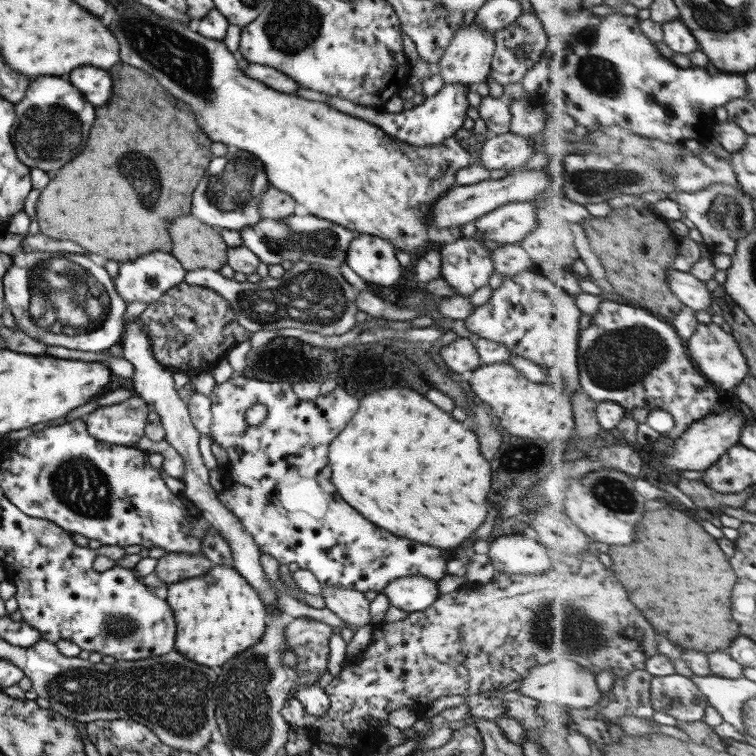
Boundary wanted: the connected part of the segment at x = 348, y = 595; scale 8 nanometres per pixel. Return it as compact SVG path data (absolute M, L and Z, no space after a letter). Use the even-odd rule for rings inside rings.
M321 585L320 588L325 608L331 610L347 626L353 625L358 628L369 624L369 601L362 592L339 585Z

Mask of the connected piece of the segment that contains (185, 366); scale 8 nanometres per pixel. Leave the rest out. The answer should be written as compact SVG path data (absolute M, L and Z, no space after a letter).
M181 281L157 300L148 303L139 320L147 330L153 358L172 372L183 372L189 376L211 370L233 346L248 340L250 332L237 323L233 312L231 305L213 290L189 286Z

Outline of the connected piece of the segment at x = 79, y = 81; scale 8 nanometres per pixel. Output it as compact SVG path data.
M83 66L67 74L67 80L81 92L81 96L93 107L103 106L110 99L112 83L109 74L101 68Z

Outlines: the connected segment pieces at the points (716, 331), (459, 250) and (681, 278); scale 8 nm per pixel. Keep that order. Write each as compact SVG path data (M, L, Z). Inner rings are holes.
M699 323L695 334L688 340L688 350L692 360L697 363L701 372L728 392L739 386L739 383L750 373L748 358L740 346L740 341L732 336L731 333L725 332L720 325L709 323Z
M460 236L452 243L437 246L441 278L461 297L469 298L491 276L490 251L473 238Z
M669 269L669 287L683 304L695 311L707 311L710 305L715 307L716 300L711 291L707 290L705 282L691 272Z

